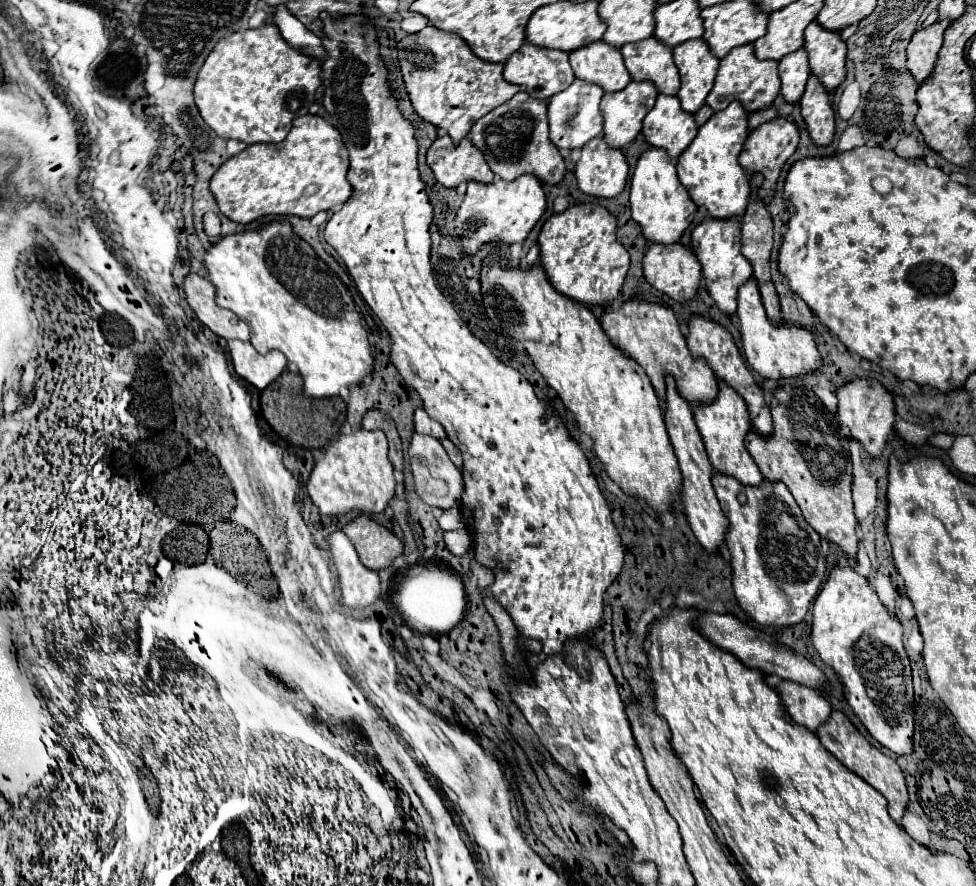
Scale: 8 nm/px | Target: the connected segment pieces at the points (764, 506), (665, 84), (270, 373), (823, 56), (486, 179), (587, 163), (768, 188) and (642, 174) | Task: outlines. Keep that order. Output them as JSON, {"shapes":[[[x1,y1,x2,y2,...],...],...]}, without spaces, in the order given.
{"shapes":[[[714,473,712,484,730,521,726,545,732,555,738,605,760,625,788,627,800,623,826,575,822,539,806,523,782,483,764,481,760,487,744,487,732,477]],[[652,37,640,43,630,43,620,49,624,65,632,81,650,81,658,93,676,95,680,75,676,75,676,65,672,63,672,51,660,47]],[[236,339,228,341,228,349,234,371,258,389,266,389,286,369,288,363,280,351,268,351,266,355,262,355,250,343]],[[810,23,806,27,804,49,808,53,808,63,812,75,816,75,828,93,834,93,846,79,846,43,840,39,840,33,824,31,818,23]],[[448,135,438,137,428,153,426,163,434,171,434,177,440,185,454,189,462,181,478,181,478,183,492,183,492,171,484,163,484,155,472,147,470,139,462,139,454,145]],[[598,135,582,147,576,163,576,179,582,193,612,199,622,193,628,179,628,163,622,151,612,151]],[[778,117,778,119,772,119,764,125,760,125,758,129,754,129,746,143,744,143,744,149,740,153,740,165,744,167,744,171,748,173,762,173,764,175,764,185,760,189,760,197,772,197,774,189,776,189,776,181,780,177,780,171,786,163,786,159,796,151,796,145,798,145,798,139,800,139,800,133,798,133,798,127,790,121,790,119,784,119,784,117]],[[654,147,644,151,638,159,638,165,632,175,630,185,630,211,632,219,640,225,640,233,646,241,658,245,672,245,678,243,682,233,694,219,696,205,688,201,688,193,684,191,682,183,676,175,676,165,666,159,664,151,656,151]]]}

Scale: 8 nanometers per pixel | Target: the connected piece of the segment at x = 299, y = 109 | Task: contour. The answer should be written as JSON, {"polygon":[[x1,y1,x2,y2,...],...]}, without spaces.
{"polygon":[[276,25,236,31,222,37,194,85,194,103,206,125,222,139,252,143,280,143,296,115,308,113,320,87,320,61,292,49]]}

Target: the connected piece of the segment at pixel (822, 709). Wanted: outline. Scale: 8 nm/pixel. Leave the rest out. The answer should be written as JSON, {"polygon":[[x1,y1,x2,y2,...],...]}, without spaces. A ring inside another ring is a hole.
{"polygon":[[782,681,776,691,786,713,798,725,804,725,810,731,816,731,816,727,820,727,832,713,830,703,816,689,804,687,794,681]]}

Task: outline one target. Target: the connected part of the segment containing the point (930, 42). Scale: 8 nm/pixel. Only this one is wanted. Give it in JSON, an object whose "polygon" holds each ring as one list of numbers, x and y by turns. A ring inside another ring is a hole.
{"polygon":[[942,19,932,23,930,27,918,29,912,35,912,41,908,45,908,69,916,77,918,83,922,83,930,71,934,71,938,51,942,47,942,33,946,31,950,19]]}

